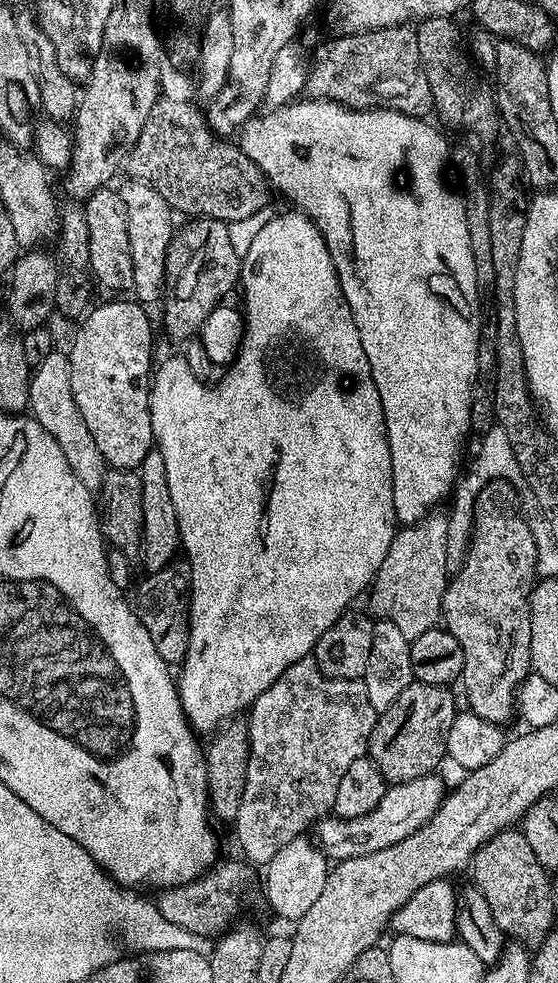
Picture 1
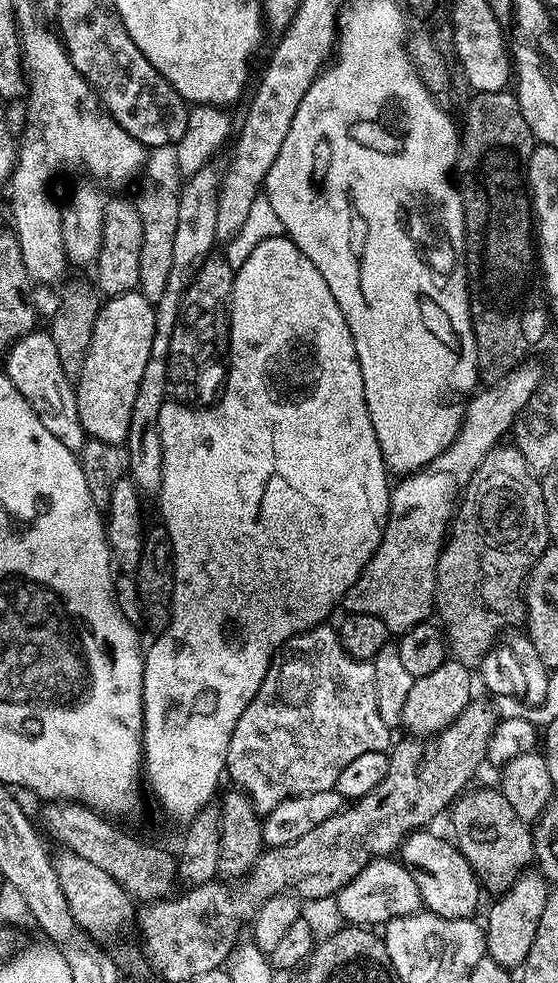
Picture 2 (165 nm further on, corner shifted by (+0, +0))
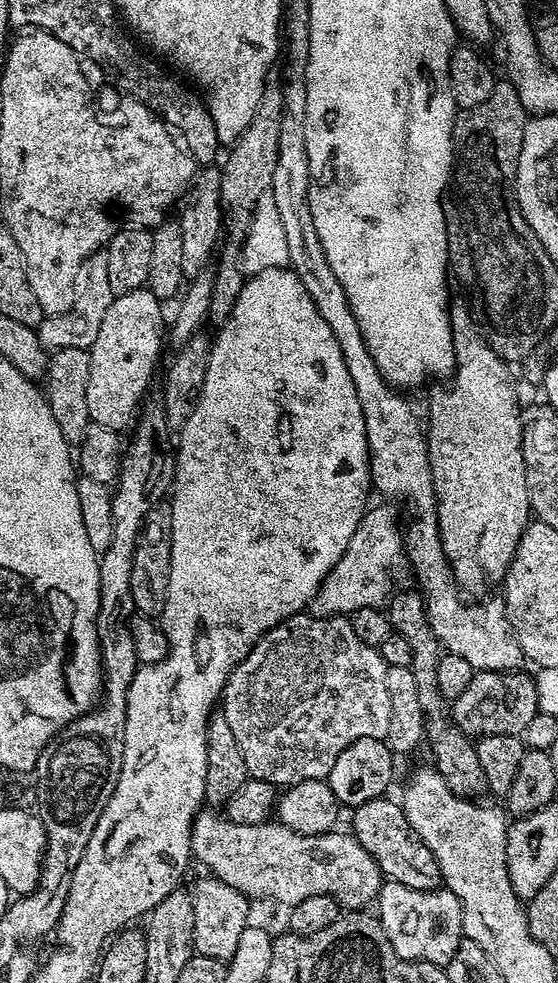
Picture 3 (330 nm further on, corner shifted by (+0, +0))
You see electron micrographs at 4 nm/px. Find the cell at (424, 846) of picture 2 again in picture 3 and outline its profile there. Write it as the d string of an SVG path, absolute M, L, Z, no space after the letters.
M389 798L371 800L358 805L351 813L350 831L362 846L366 846L366 854L378 862L381 873L389 881L402 883L413 890L434 891L441 887L442 881L438 862L434 854L430 854L430 846L418 838L414 826L406 818L403 807Z

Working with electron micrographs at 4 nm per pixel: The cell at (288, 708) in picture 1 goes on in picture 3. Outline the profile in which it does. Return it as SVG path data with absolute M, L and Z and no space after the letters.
M301 614L286 618L278 626L270 629L252 647L250 654L246 654L244 661L232 670L222 693L222 711L226 722L230 722L230 730L234 734L234 738L238 738L242 758L246 758L249 777L253 780L265 780L277 786L291 786L307 780L327 780L338 754L342 754L342 750L346 750L346 746L350 746L350 742L358 742L358 738L384 740L390 730L390 693L386 687L388 667L388 663L380 657L380 649L366 646L366 642L362 642L362 638L358 638L358 634L354 634L351 619L346 616Z

